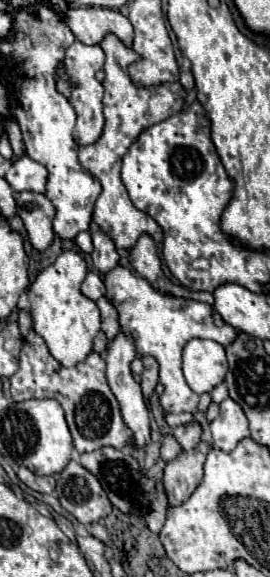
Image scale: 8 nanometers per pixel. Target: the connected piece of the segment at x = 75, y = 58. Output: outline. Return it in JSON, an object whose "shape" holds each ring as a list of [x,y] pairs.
{"shape":[[[78,39],[66,49],[66,57],[64,57],[64,73],[58,77],[56,87],[62,95],[66,95],[66,99],[70,99],[78,121],[76,121],[76,129],[74,129],[74,139],[78,145],[92,145],[100,139],[102,129],[104,129],[104,105],[102,105],[102,95],[104,95],[104,87],[102,83],[96,79],[96,71],[102,69],[104,65],[104,51],[98,45],[86,45],[86,43],[78,43]]]}

